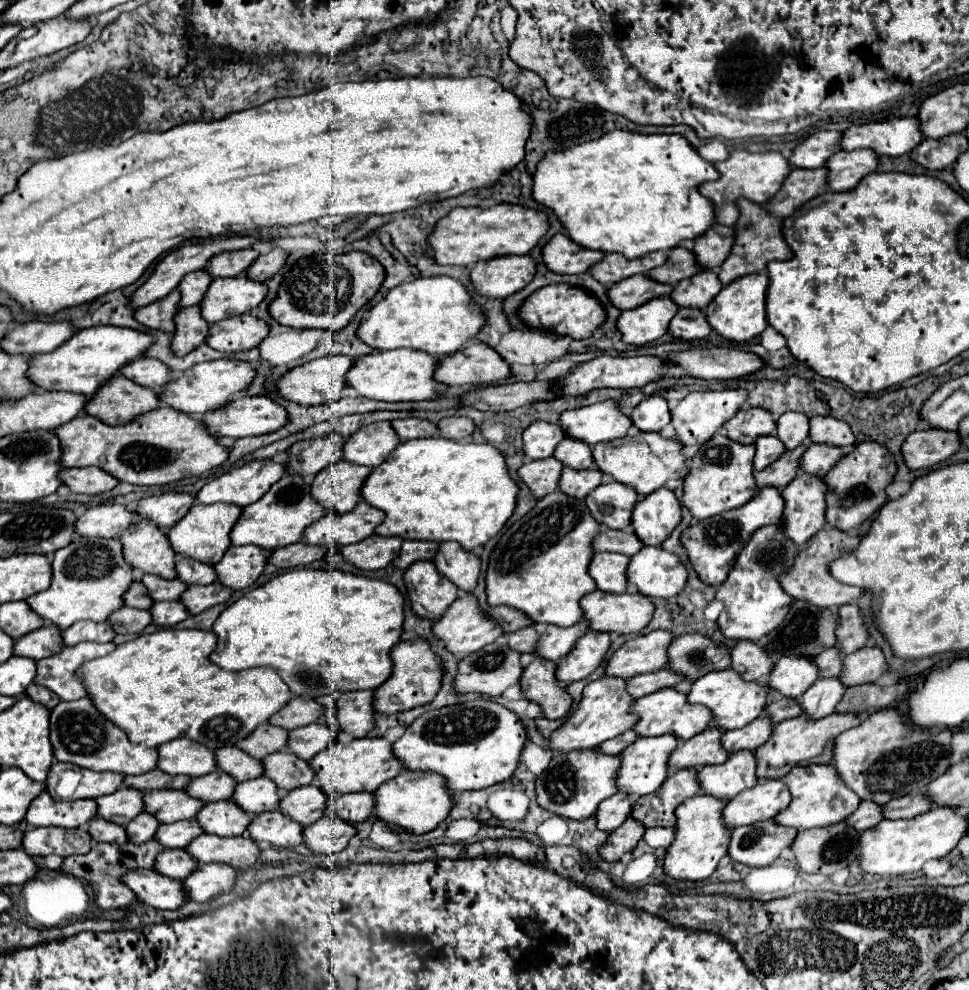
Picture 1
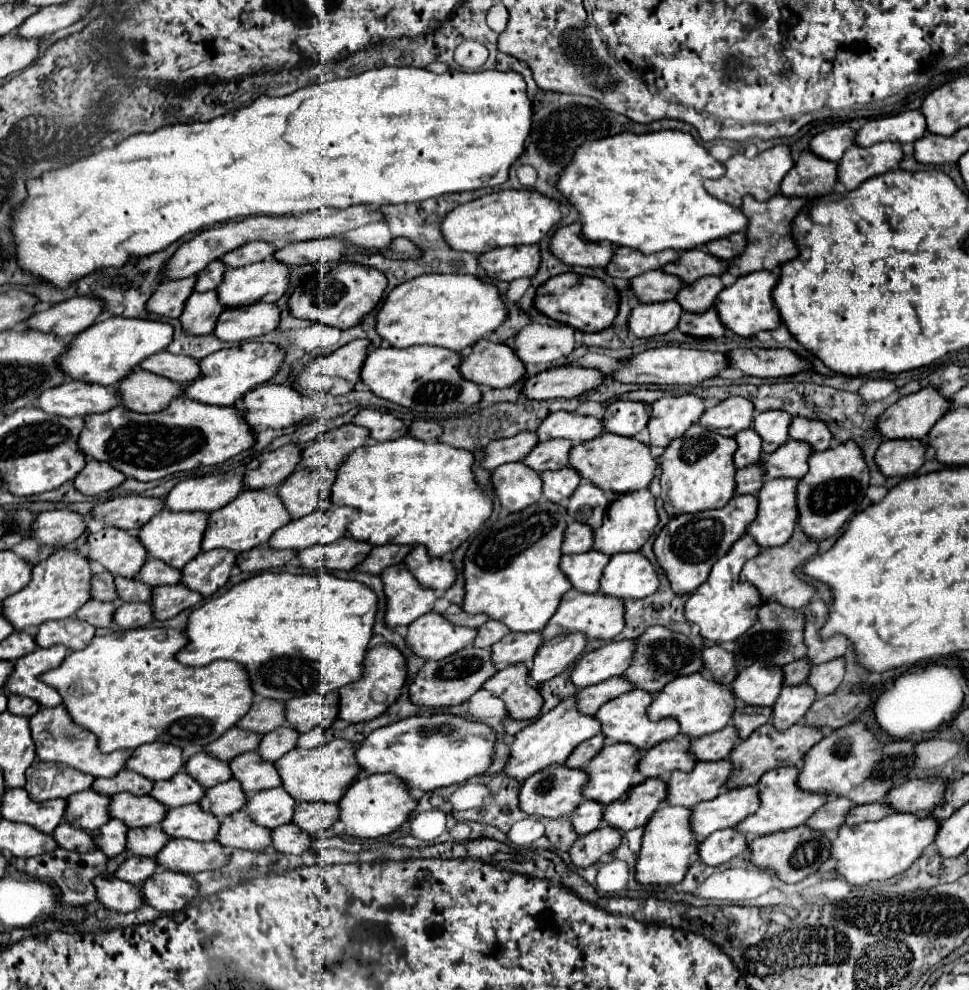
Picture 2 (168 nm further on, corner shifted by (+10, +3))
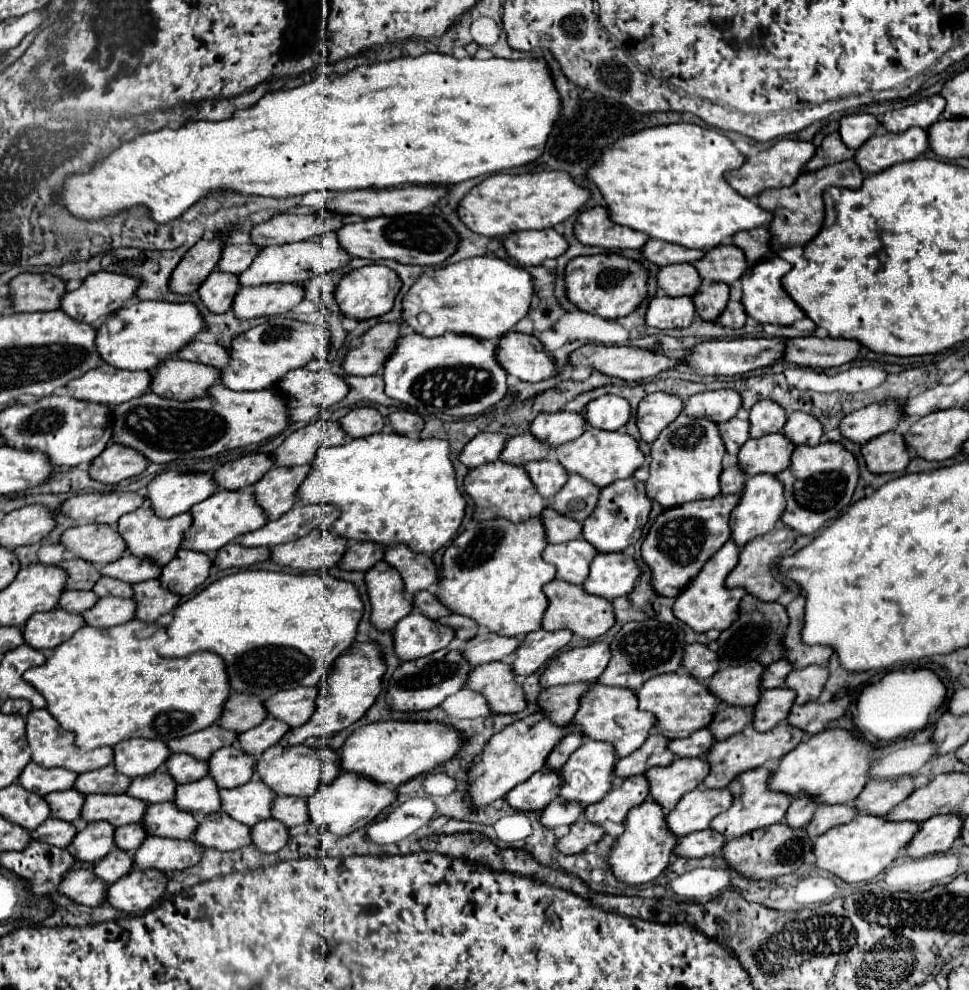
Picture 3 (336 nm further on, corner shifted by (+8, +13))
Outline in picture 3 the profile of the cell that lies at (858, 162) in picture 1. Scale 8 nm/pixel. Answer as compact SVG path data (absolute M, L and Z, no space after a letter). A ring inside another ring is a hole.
M920 127L902 133L878 133L858 147L854 161L864 175L874 175L896 163L920 157L928 149L928 135Z

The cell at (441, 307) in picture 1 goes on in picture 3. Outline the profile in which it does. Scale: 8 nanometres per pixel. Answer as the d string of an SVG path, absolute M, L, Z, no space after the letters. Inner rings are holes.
M484 255L422 273L402 299L402 321L424 337L458 333L494 341L526 317L530 303L530 273L494 255Z

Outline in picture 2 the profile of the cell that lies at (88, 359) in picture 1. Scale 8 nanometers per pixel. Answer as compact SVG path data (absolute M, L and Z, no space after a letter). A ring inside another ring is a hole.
M108 317L94 323L90 329L82 331L80 335L76 335L68 345L68 351L58 361L62 371L70 379L116 387L144 359L164 351L172 343L172 335L174 335L174 327L170 323L150 321L150 319Z

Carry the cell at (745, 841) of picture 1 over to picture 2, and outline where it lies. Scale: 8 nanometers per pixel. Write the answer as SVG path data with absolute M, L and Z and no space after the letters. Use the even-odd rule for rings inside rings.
M722 829L712 833L698 845L698 857L704 865L722 865L732 857L748 857L748 843L744 833L736 833L734 829Z

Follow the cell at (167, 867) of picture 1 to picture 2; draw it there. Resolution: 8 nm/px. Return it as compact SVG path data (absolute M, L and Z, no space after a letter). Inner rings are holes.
M132 855L114 871L114 877L118 877L120 881L128 881L132 885L140 885L148 877L152 877L154 871L156 871L156 861L154 859Z

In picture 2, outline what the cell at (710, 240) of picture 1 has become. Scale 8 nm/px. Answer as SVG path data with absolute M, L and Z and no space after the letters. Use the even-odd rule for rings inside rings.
M734 233L732 237L708 243L708 253L716 255L722 261L732 261L744 251L744 245L746 245L746 233Z

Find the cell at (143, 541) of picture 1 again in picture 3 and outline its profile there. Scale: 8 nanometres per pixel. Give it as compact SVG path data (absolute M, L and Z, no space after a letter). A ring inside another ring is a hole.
M102 523L78 525L68 529L62 535L62 545L66 545L66 549L74 551L78 557L98 565L118 561L128 549L118 529L106 527Z

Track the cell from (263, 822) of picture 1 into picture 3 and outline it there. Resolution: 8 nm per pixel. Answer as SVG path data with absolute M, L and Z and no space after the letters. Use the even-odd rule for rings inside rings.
M216 811L200 819L198 831L194 833L194 841L206 849L214 847L220 851L234 851L252 845L252 835L248 825L238 823L224 811Z

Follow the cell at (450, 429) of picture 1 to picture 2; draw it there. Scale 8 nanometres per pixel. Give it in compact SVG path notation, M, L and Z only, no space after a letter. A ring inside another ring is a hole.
M418 419L414 421L410 427L408 427L408 435L424 441L424 443L432 443L436 441L436 437L442 433L442 427L440 423L436 421L424 421L424 419Z

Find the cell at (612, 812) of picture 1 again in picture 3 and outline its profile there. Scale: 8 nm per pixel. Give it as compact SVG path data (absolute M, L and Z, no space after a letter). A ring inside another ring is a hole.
M558 797L558 799L554 799L554 803L550 803L548 809L542 811L540 823L548 829L560 827L560 825L572 825L580 819L582 813L584 813L582 803L572 803L572 801L566 801L566 799Z

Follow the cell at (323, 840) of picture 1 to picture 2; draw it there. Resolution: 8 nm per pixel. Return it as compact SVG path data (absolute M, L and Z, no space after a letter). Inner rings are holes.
M290 823L272 829L272 847L284 855L302 855L312 847L312 839L310 833L304 833L304 829Z

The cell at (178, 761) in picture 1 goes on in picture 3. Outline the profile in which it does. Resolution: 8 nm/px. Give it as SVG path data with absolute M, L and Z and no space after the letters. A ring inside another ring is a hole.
M126 739L114 745L114 765L128 777L150 775L166 763L170 747L158 739Z

